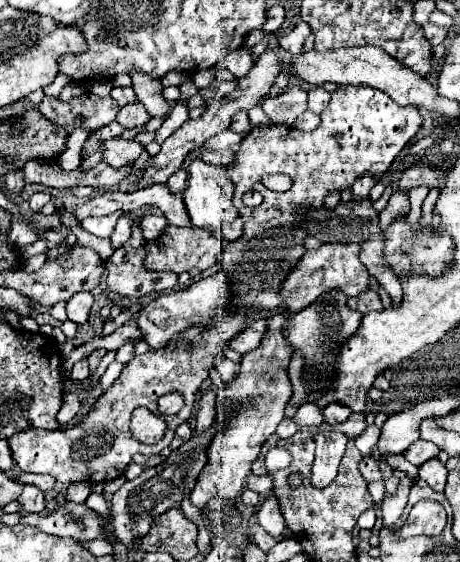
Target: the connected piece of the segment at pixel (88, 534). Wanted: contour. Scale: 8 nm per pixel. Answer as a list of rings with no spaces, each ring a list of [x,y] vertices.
[[[61,501],[57,511],[51,515],[23,515],[23,525],[33,525],[45,533],[57,535],[57,537],[73,537],[77,541],[89,541],[103,537],[103,521],[87,507],[77,503]]]

